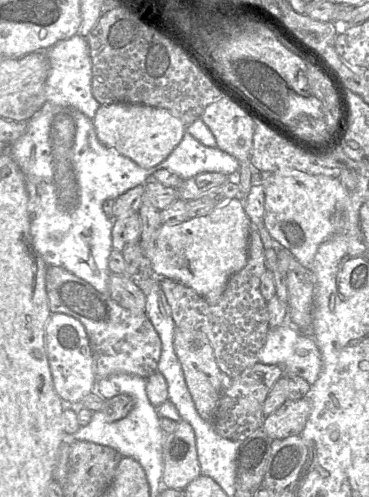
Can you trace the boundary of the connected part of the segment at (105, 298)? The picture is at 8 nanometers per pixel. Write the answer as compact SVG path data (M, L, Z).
M48 267L46 292L51 313L69 315L85 327L97 380L115 374L128 374L147 380L157 371L162 342L147 314L134 314L121 307L110 295L98 292L88 282L62 267Z

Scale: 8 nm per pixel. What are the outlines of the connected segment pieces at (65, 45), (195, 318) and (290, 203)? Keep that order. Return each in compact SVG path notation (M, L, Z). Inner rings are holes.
M76 34L65 39L49 50L49 73L45 84L48 103L74 108L93 119L101 106L92 93L92 61L87 38Z
M252 225L247 264L230 278L216 305L210 305L193 289L182 283L168 278L160 279L160 286L171 307L175 326L181 330L195 330L204 333L211 343L218 368L231 379L258 363L259 354L271 330L267 301L260 290L261 279L266 271L262 239L259 231Z
M299 171L263 175L261 183L265 187L266 229L304 267L311 268L322 243L343 226L349 191L338 178L309 175Z

